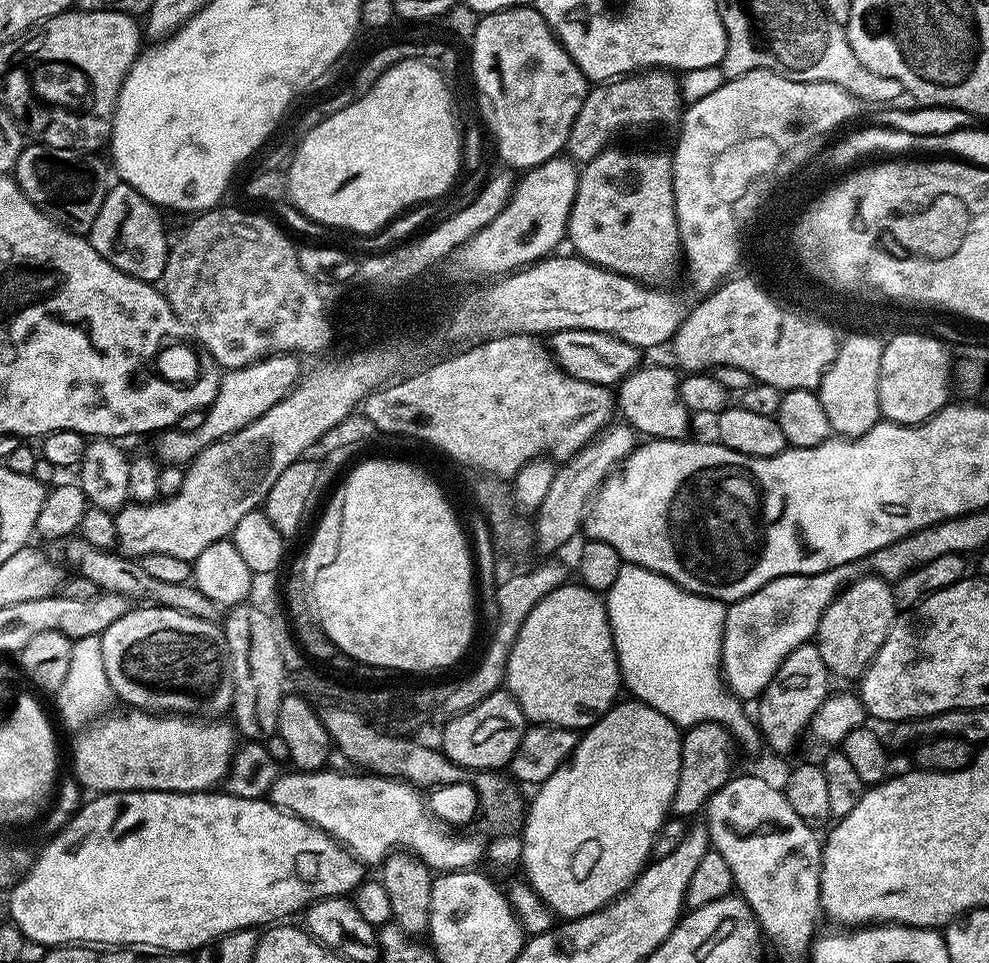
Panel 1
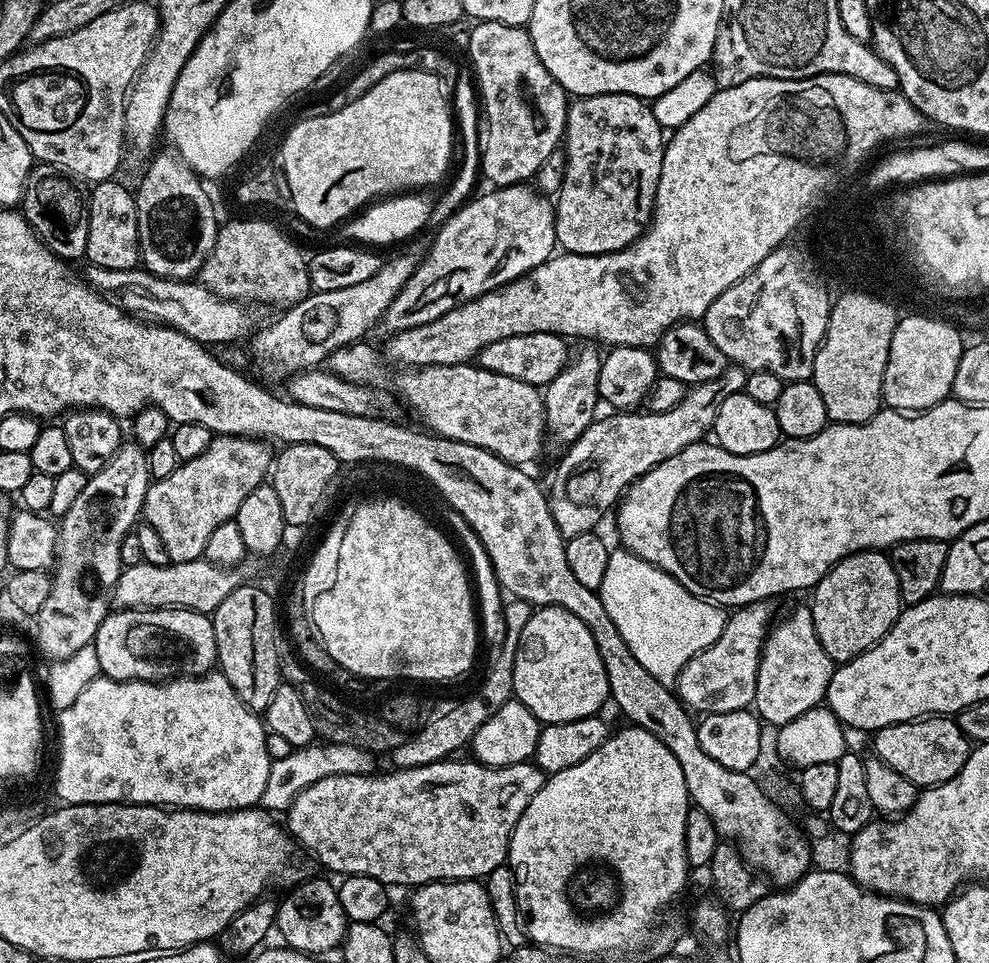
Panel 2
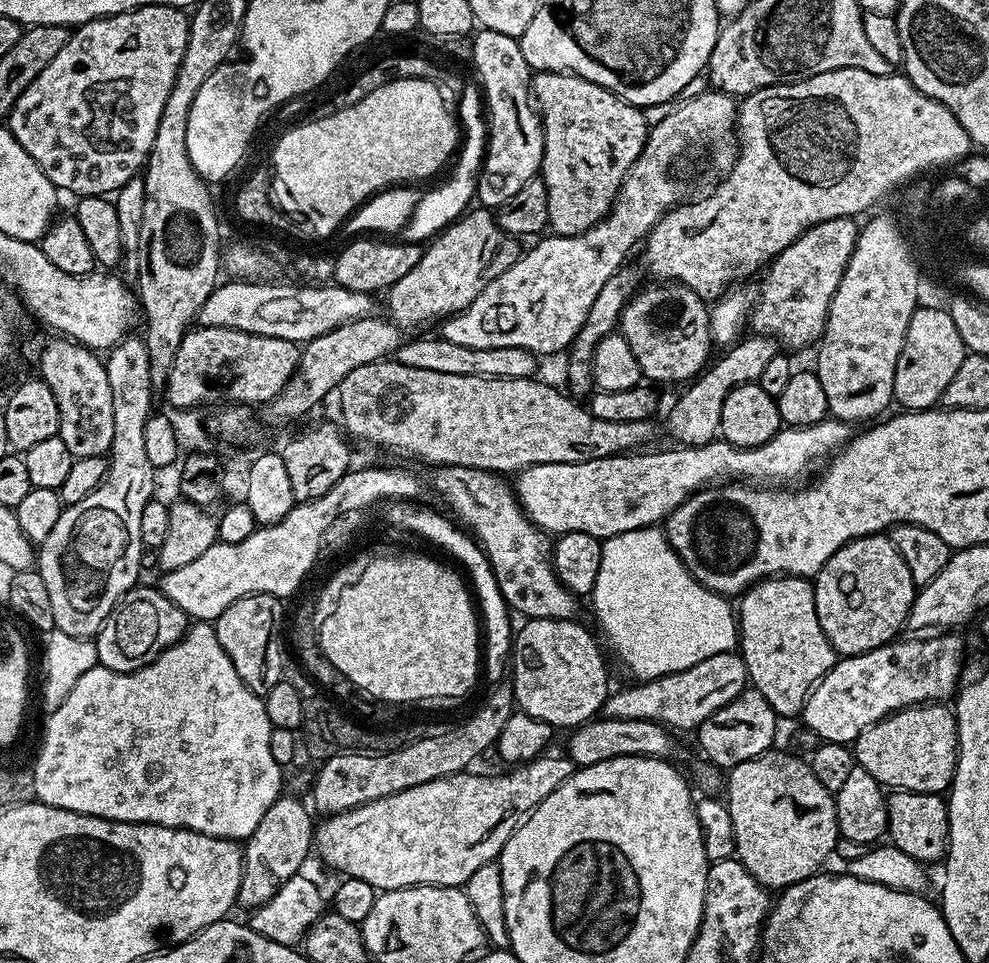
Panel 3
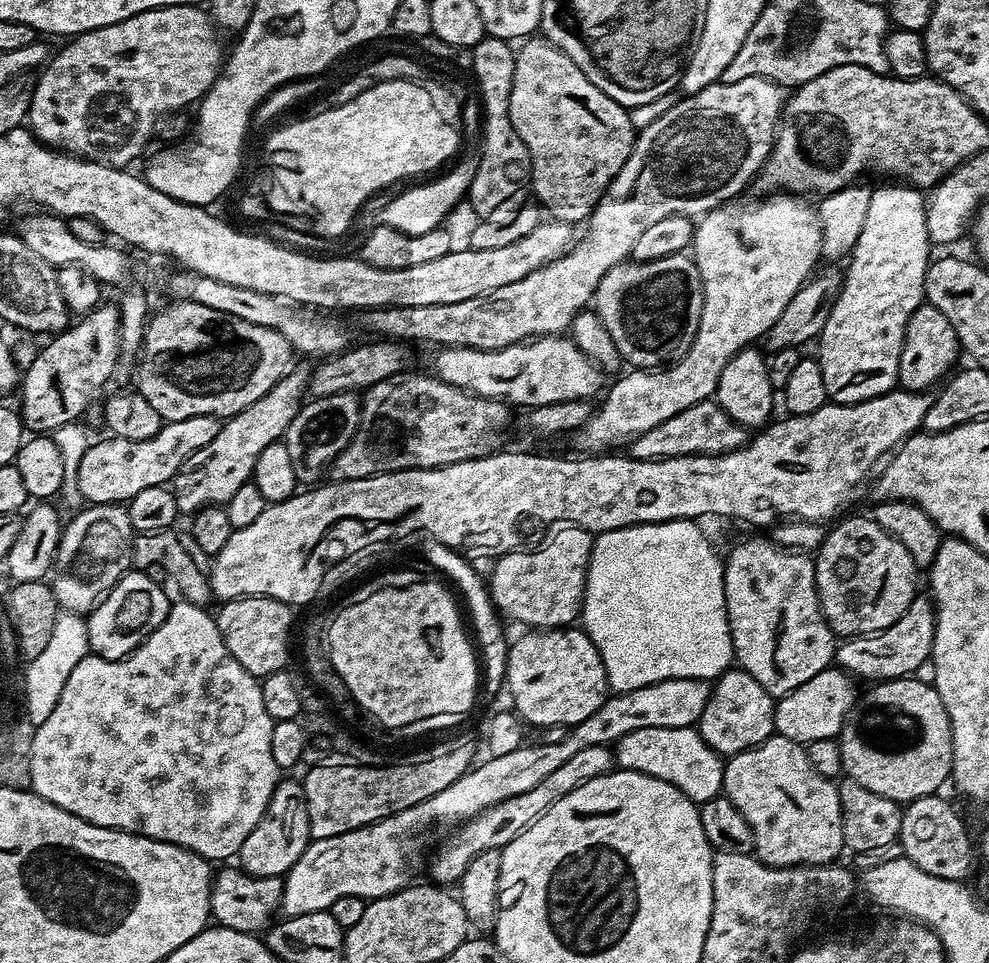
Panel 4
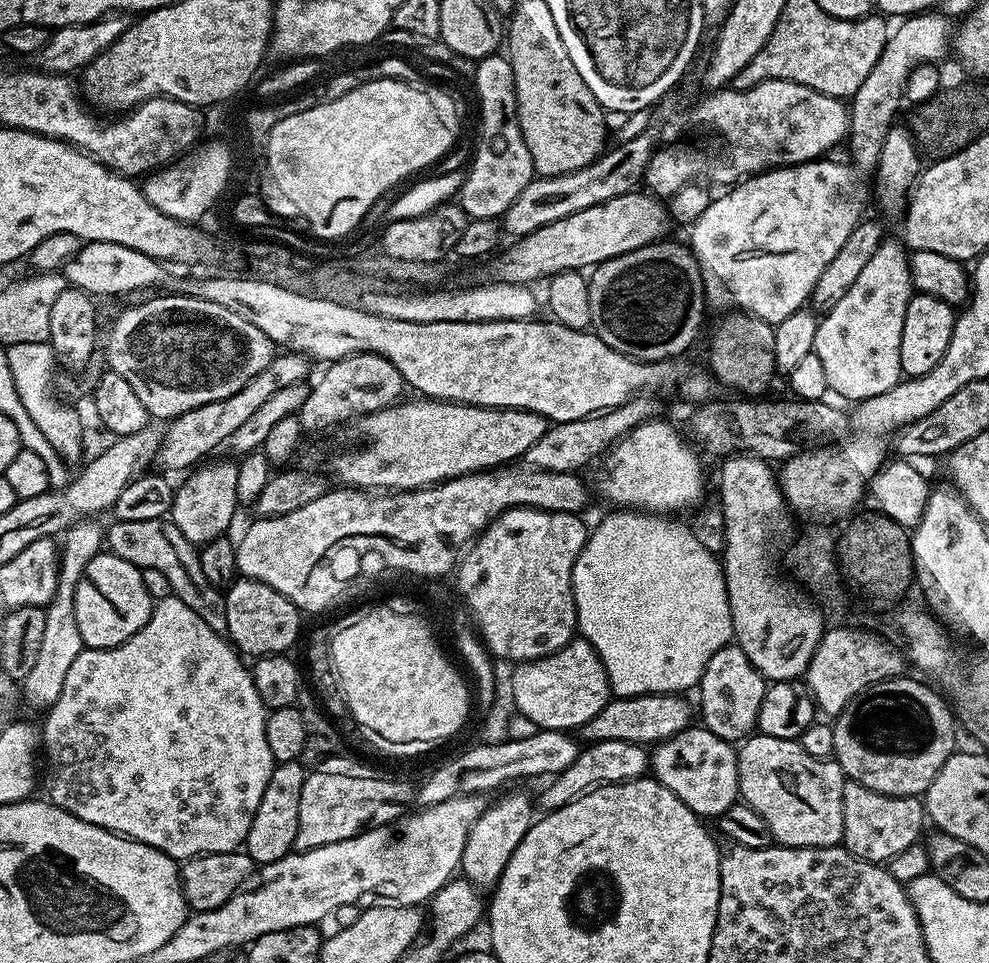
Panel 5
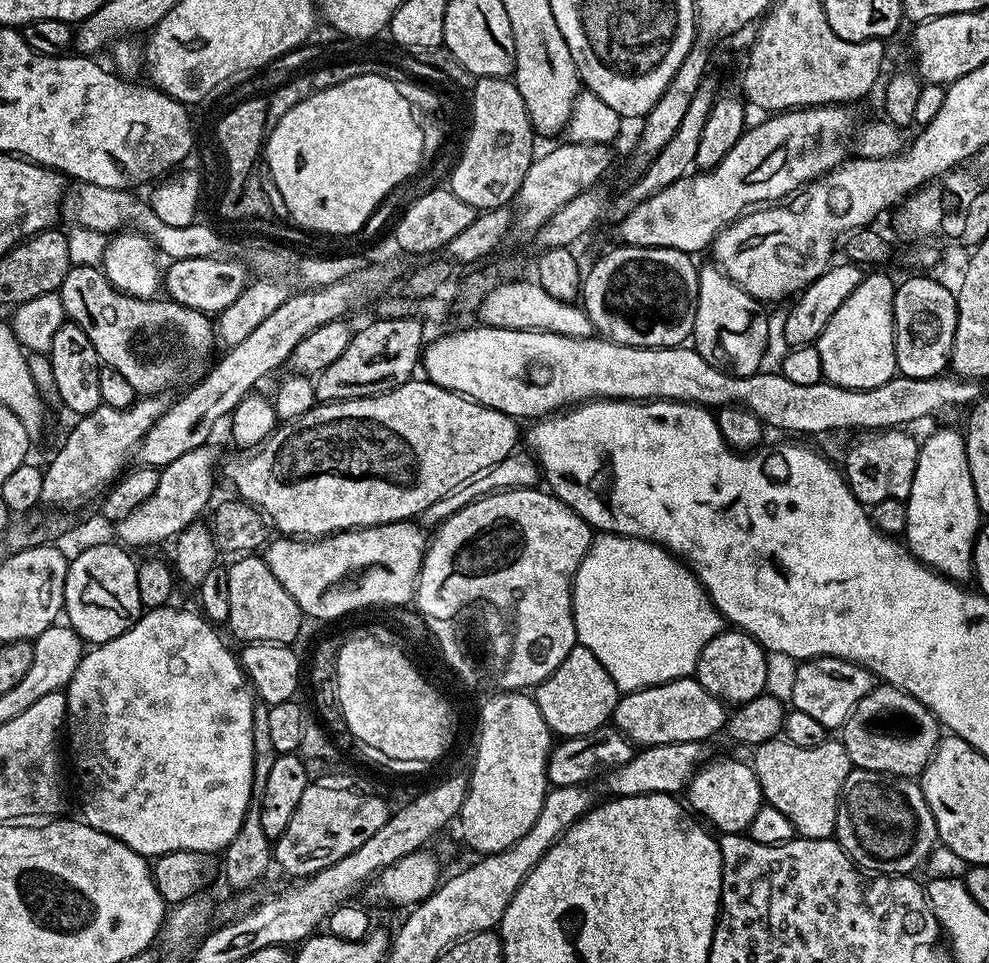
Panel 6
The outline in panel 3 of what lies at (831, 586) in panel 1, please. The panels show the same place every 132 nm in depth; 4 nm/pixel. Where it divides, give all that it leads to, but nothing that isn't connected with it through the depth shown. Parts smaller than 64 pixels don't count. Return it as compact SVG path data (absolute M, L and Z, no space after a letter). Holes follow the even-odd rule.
M735 651L714 654L698 666L690 666L681 672L672 672L656 680L633 683L633 688L613 691L604 702L603 715L607 718L630 718L631 720L654 720L669 729L699 729L700 723L710 714L722 710L726 702L734 702L738 694L749 687L748 671L744 659Z

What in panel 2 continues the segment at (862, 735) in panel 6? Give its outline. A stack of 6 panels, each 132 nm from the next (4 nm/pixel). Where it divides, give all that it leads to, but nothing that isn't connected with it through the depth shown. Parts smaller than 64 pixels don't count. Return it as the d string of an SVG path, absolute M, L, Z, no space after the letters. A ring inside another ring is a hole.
M944 714L879 728L871 740L874 755L886 762L890 770L898 770L902 778L910 778L917 786L941 784L954 778L968 761L970 751L970 741L959 723Z

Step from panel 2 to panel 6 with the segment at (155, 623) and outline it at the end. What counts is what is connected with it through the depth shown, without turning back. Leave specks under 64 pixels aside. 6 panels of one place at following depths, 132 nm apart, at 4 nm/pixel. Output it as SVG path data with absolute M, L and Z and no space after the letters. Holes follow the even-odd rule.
M113 542L91 547L69 563L62 612L81 641L92 646L105 644L118 634L126 634L140 619L137 561L131 554L127 547Z

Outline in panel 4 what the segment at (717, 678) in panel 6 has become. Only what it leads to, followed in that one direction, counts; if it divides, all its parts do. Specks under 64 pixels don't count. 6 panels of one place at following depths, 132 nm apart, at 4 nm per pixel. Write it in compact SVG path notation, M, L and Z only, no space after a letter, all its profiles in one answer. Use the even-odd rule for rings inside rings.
M736 666L722 675L712 684L712 693L706 702L706 710L702 710L698 721L698 731L704 741L721 757L727 758L745 752L767 740L774 732L774 697L763 688L758 681L743 668Z

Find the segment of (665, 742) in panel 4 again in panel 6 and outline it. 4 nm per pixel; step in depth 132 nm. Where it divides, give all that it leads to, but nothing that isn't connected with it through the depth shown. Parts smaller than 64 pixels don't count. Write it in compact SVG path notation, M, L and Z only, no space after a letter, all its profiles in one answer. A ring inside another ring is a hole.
M711 760L692 775L686 789L686 797L688 796L689 800L687 803L693 813L703 817L713 829L720 828L721 833L747 833L750 822L754 822L754 814L758 814L762 803L756 772L751 763L745 761L743 764L740 760Z

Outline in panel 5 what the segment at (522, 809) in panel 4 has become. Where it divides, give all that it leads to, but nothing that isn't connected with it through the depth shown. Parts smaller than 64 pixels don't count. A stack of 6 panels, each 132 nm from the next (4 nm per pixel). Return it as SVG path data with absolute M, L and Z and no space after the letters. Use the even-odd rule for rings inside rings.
M598 741L581 747L578 758L566 770L551 777L548 789L540 796L540 804L544 810L561 808L593 788L606 784L625 784L628 780L639 780L649 771L650 752L645 745L634 741Z

